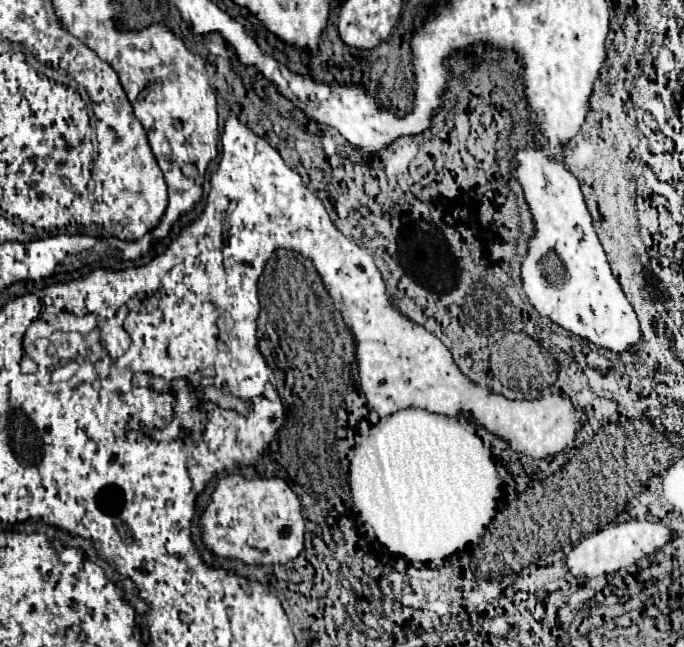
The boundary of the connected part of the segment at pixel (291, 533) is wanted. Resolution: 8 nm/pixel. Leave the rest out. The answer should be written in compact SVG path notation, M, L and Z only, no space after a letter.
M244 475L220 477L200 515L198 527L200 539L210 553L246 565L284 565L304 551L304 517L300 501L284 479L248 479Z

